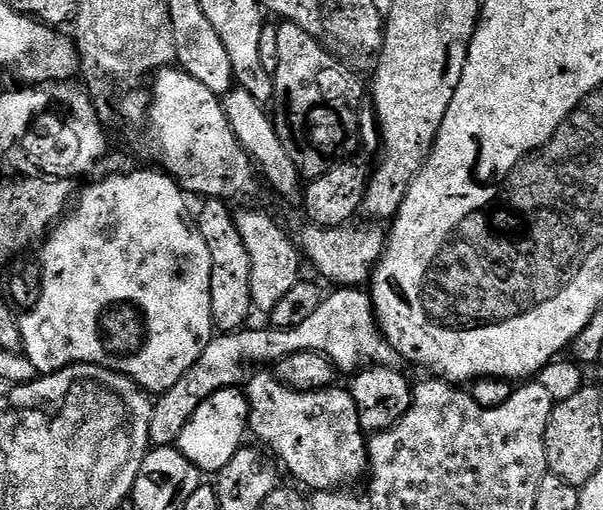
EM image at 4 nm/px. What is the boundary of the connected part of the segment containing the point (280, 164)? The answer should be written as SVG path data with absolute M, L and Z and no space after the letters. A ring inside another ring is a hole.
M240 86L232 88L229 95L223 96L224 112L230 121L230 129L238 137L238 141L244 146L244 152L252 159L253 164L258 168L259 174L268 178L268 183L288 203L299 204L302 199L302 176L298 165L294 165L294 157L286 153L286 145L276 132L276 124L273 116L266 112L265 104L259 103L246 89ZM301 183L301 187L300 187Z

